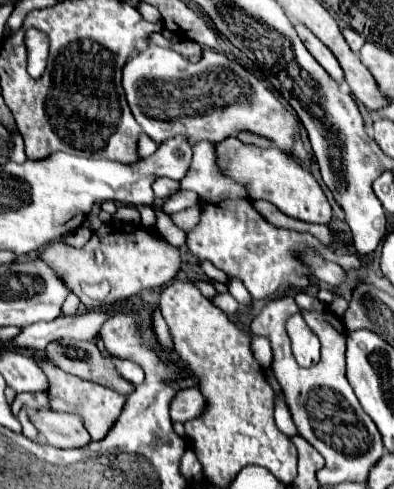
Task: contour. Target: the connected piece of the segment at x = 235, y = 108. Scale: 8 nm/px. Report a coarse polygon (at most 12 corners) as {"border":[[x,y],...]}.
{"border":[[148,45],[122,69],[156,143],[242,129],[292,153],[298,121],[262,79],[206,49]]}

